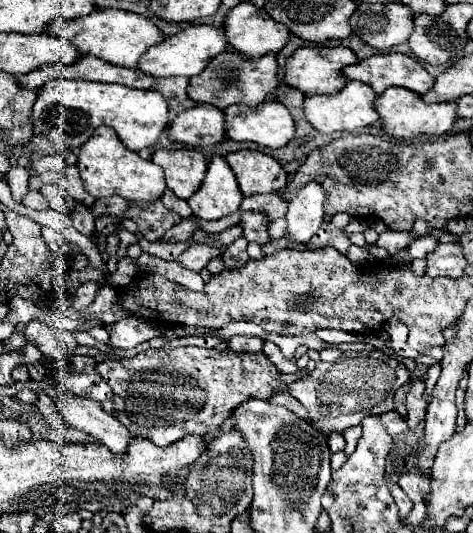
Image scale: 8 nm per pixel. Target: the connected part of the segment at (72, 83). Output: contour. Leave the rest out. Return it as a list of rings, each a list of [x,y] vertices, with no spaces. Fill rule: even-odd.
[[[49,80],[37,90],[37,100],[31,112],[35,134],[43,134],[55,146],[65,150],[81,148],[99,124],[111,126],[127,150],[139,152],[157,142],[167,128],[167,104],[155,90],[137,90],[123,84],[101,84],[87,80]]]

